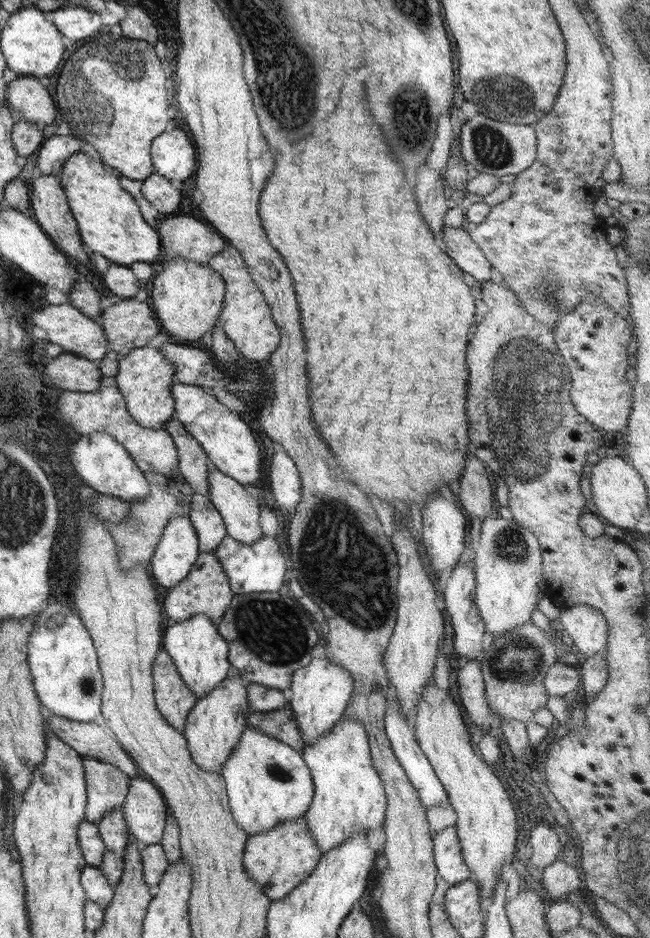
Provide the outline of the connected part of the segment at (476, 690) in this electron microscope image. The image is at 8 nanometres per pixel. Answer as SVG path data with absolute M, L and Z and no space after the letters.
M466 659L460 661L458 671L458 698L466 710L466 716L476 726L483 726L488 714L492 712L486 701L480 661Z

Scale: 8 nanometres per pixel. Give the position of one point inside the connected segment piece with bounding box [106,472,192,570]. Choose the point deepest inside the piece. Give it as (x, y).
(137, 536)

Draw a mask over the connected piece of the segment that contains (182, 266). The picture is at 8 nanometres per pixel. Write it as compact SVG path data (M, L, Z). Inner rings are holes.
M174 258L164 265L152 282L152 309L161 328L172 342L188 344L202 339L206 331L218 325L226 283L222 275L207 265Z

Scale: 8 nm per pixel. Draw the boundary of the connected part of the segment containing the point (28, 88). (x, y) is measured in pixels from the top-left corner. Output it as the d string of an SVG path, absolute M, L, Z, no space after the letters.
M16 77L6 86L6 100L11 112L20 114L24 121L38 123L42 127L52 124L58 110L50 87L36 77Z

